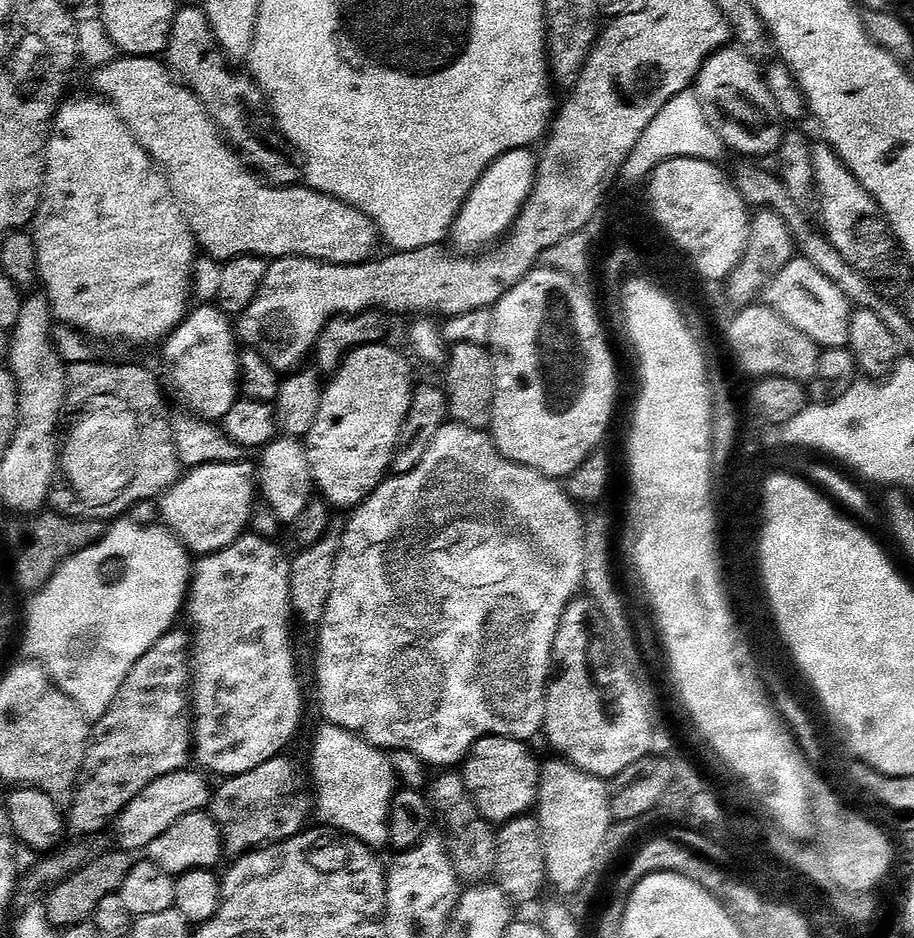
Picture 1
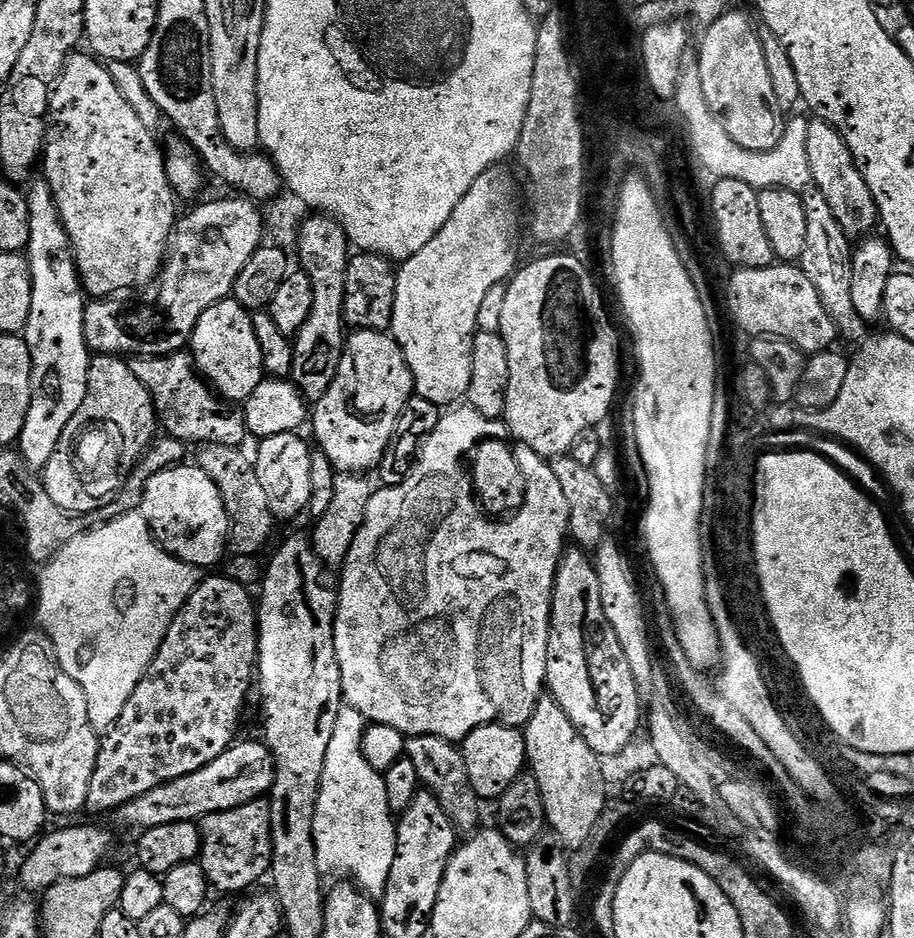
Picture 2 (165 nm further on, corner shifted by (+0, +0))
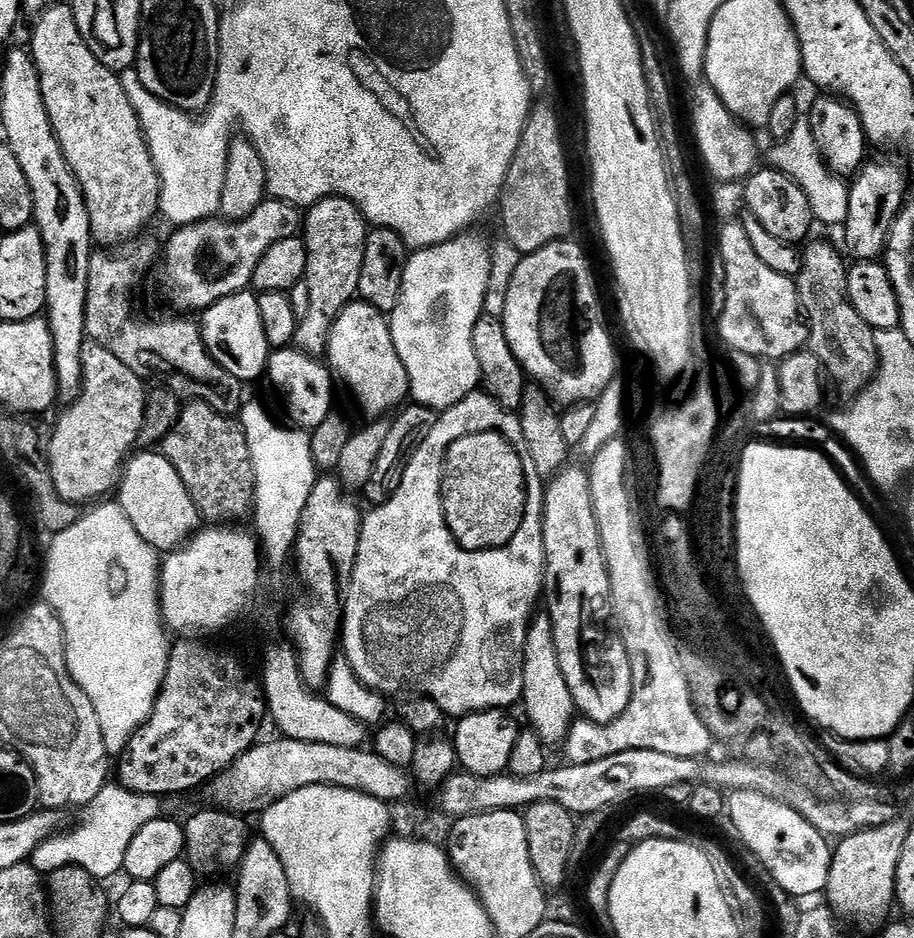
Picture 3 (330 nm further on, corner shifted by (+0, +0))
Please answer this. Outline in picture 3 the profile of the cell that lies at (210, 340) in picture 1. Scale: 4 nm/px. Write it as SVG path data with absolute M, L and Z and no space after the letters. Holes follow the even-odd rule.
M245 290L238 294L230 294L222 298L222 302L214 302L214 306L204 309L200 332L204 336L204 345L208 352L234 378L241 382L256 380L268 370L270 349L266 342L266 330L262 327L262 313L258 311L257 293Z

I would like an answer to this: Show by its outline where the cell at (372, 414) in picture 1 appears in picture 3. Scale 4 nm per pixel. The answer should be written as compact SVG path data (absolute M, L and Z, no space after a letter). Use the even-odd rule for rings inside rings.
M353 302L338 314L330 330L326 360L335 379L344 383L353 402L368 418L387 417L409 399L406 366L402 366L402 358L398 358L398 350L394 350L389 317L369 304Z

